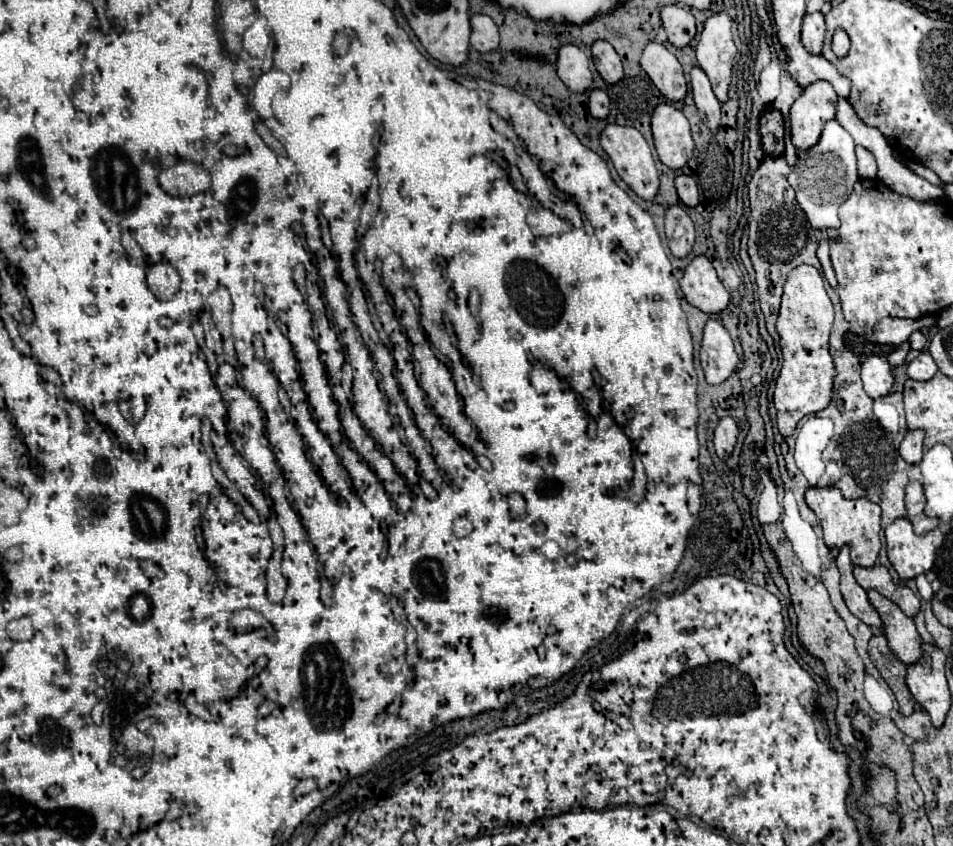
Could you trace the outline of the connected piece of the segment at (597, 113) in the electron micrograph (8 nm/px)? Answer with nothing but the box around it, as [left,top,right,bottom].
[588,88,610,118]

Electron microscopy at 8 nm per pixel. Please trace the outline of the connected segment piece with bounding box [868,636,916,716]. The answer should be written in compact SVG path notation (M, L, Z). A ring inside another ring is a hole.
M872 636L872 640L868 642L868 654L870 660L874 662L874 666L878 668L880 676L886 680L886 684L892 688L896 700L898 700L898 710L904 716L910 716L916 708L916 700L912 698L904 676L906 676L906 664L902 664L892 650L886 646L886 638L884 636Z

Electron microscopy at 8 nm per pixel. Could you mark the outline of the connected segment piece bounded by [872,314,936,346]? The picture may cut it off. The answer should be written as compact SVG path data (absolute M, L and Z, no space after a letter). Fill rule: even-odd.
M926 314L920 316L916 320L906 320L906 318L884 318L880 320L874 330L872 330L872 338L878 344L892 344L892 346L900 346L902 342L906 342L910 338L912 332L920 330L920 328L932 328L936 324L934 316Z

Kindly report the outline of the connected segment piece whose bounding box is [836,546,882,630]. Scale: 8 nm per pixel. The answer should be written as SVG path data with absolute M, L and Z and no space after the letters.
M848 546L840 548L838 556L836 556L836 566L840 570L840 592L842 592L842 598L848 606L848 610L852 614L856 614L856 618L860 618L864 624L872 626L872 628L882 628L882 622L880 622L880 616L878 612L870 606L868 602L868 596L866 596L866 590L860 588L852 576L852 562L850 562L850 552L848 552Z

